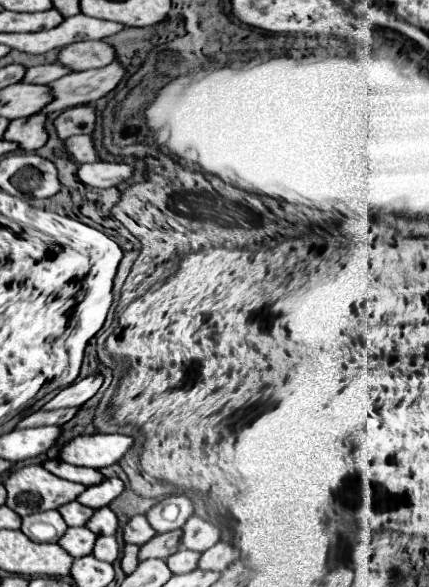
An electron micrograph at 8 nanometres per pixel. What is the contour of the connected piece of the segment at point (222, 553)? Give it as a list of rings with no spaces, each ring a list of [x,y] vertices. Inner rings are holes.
[[[216,543],[216,547],[210,547],[200,553],[198,569],[204,571],[224,571],[234,559],[238,557],[238,551],[228,543]]]

